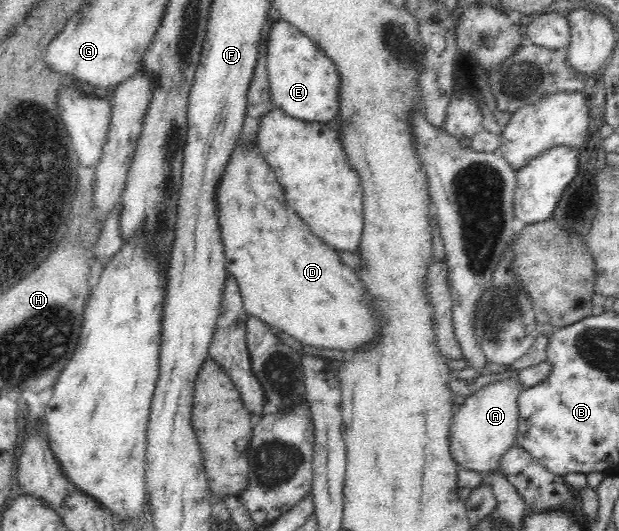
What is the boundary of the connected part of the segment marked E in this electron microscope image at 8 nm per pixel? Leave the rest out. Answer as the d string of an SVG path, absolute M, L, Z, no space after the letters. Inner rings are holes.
M271 18L265 28L266 71L271 100L286 115L306 122L327 123L338 115L338 70L328 56L298 28L284 20Z

